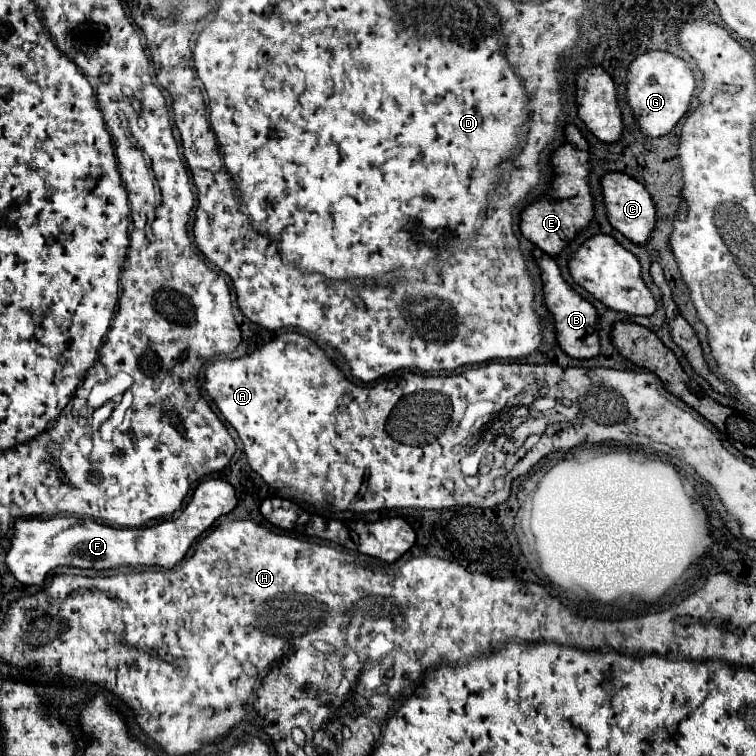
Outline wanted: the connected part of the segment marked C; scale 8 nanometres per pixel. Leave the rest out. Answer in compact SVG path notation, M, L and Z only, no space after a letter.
M609 173L601 179L601 185L603 185L609 223L619 233L623 233L631 243L645 245L651 239L651 233L655 229L655 221L657 221L655 203L653 203L653 197L649 195L649 191L639 181L635 181L633 177L625 175L625 173Z

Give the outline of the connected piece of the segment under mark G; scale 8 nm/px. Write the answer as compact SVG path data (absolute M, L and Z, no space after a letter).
M649 51L639 55L629 67L627 101L637 117L641 131L649 137L667 135L689 111L695 87L695 71L683 57L669 51Z

